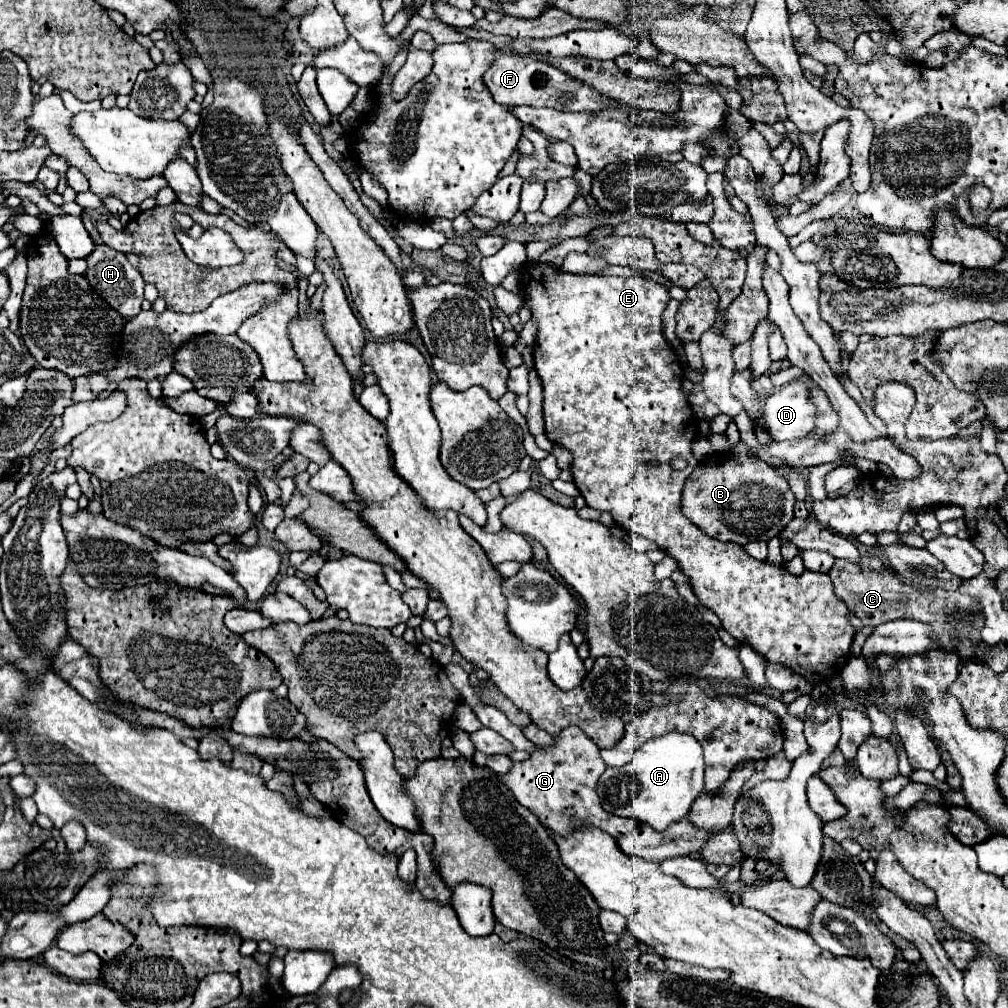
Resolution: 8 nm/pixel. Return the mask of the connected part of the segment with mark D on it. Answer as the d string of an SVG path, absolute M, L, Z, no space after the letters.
M788 382L778 388L772 396L764 400L762 418L766 422L766 430L772 440L784 442L794 440L798 436L808 436L814 430L814 406L808 402L808 386L804 382Z

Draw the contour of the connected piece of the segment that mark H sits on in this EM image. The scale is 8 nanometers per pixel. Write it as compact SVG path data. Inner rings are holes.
M96 244L94 252L86 256L86 264L86 280L90 282L94 292L98 292L98 296L102 296L102 300L106 300L122 318L132 318L140 312L140 304L144 300L144 280L122 252L112 250L106 244Z

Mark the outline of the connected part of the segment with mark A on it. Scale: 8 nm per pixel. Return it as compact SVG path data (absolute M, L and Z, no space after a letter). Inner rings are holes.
M670 732L648 740L634 754L630 764L622 768L608 768L596 790L606 812L644 822L656 832L664 832L670 824L688 814L692 802L704 790L702 746L694 736L680 732Z

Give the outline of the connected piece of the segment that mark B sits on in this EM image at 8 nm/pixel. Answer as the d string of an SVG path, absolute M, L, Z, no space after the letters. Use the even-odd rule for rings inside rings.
M740 442L728 452L714 454L710 462L700 462L688 476L682 496L682 512L702 532L734 544L748 540L772 540L794 518L794 492L774 468L752 460L748 446Z

